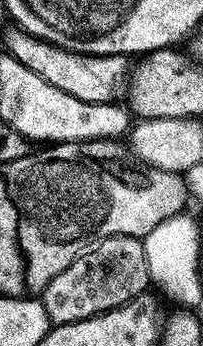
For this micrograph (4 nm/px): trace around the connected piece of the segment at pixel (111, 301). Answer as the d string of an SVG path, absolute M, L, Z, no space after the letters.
M114 234L74 258L72 264L42 290L40 300L51 323L63 326L120 308L125 302L147 293L151 286L143 239Z

